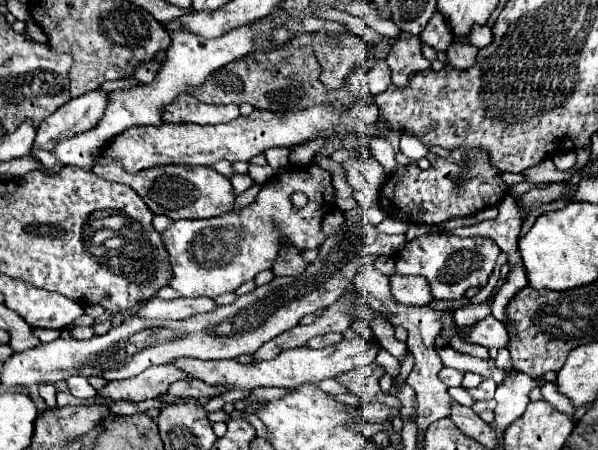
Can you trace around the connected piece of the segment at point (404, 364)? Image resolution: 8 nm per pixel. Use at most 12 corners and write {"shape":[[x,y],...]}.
{"shape":[[411,353],[401,361],[400,373],[392,386],[390,394],[396,396],[397,384],[408,377],[414,366]]}

